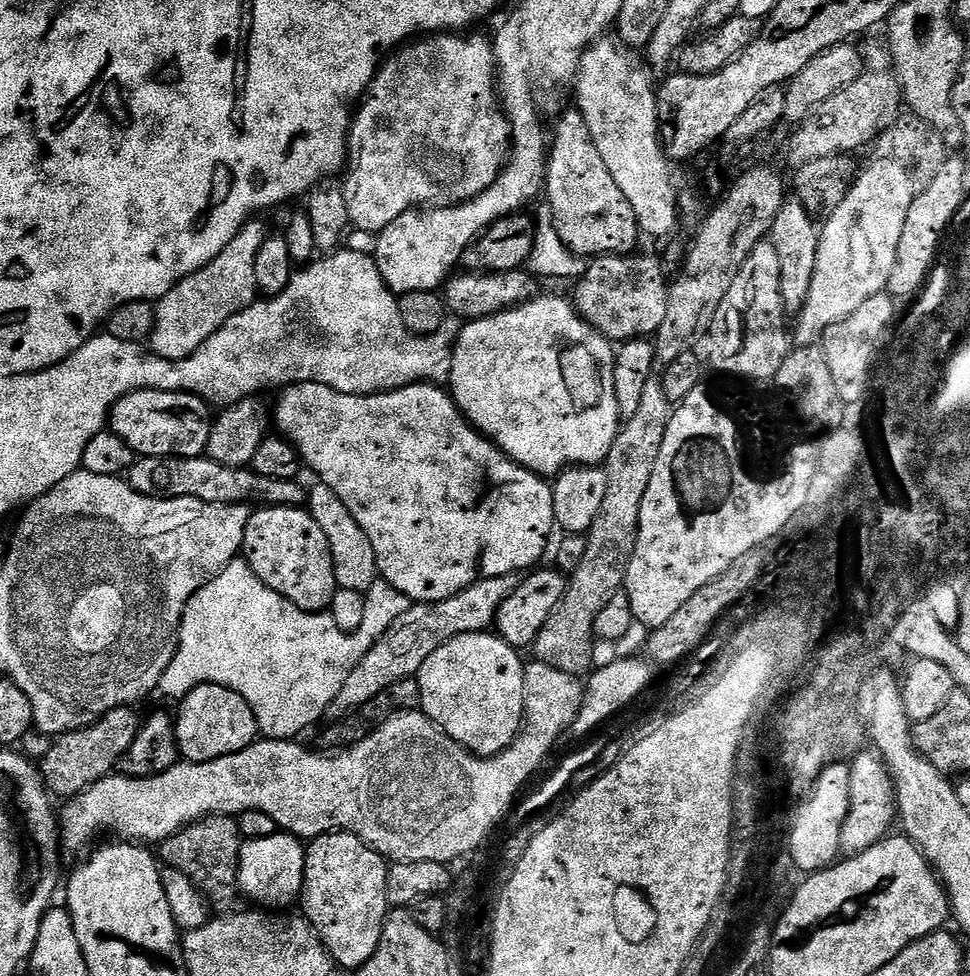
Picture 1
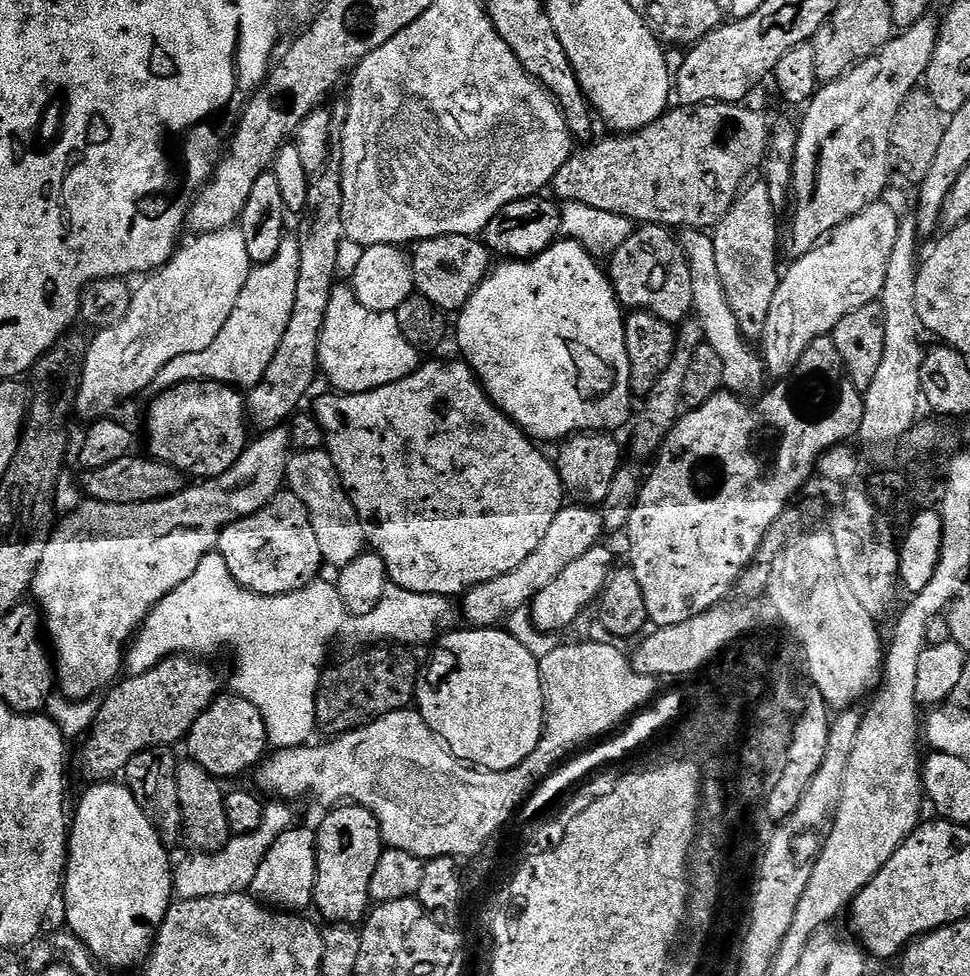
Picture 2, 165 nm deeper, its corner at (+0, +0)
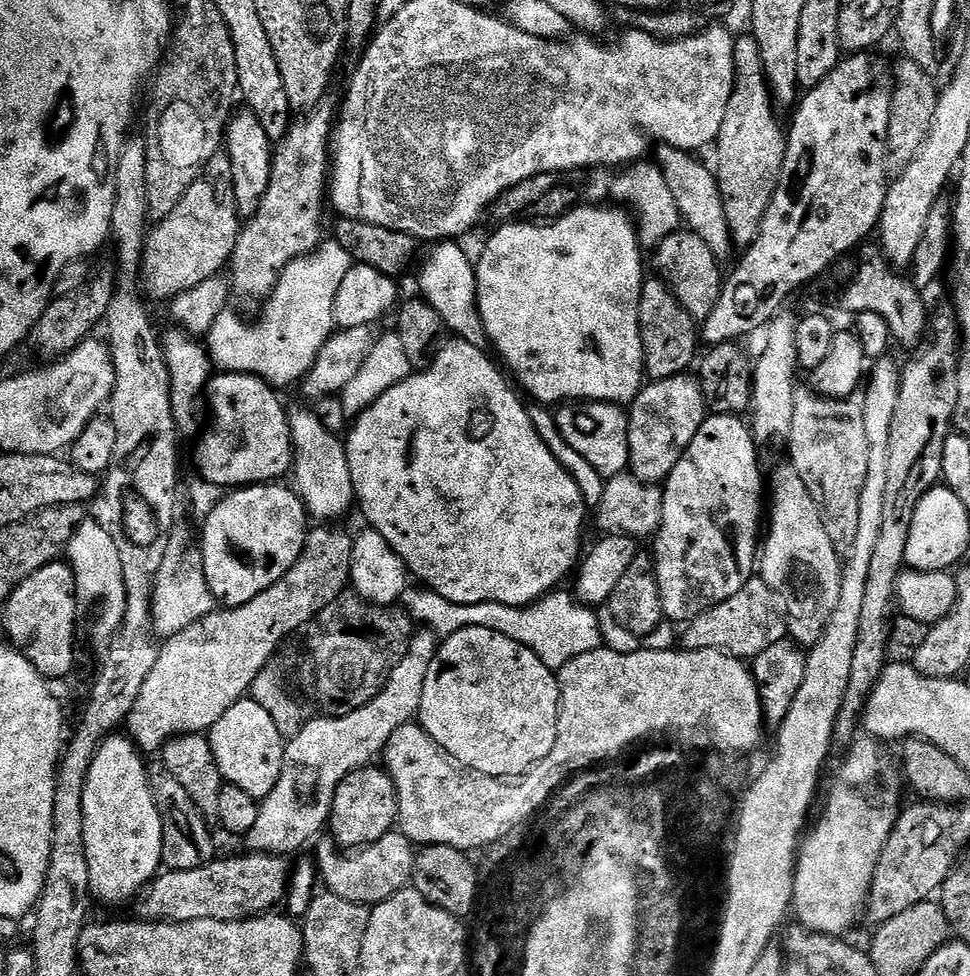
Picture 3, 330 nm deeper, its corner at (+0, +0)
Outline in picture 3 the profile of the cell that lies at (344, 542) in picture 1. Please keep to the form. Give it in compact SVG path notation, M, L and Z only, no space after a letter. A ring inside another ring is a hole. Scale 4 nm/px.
M293 407L288 414L288 425L292 431L294 449L290 476L296 479L295 491L303 500L309 517L316 519L317 516L320 522L340 522L357 503L345 441L331 433L311 407Z

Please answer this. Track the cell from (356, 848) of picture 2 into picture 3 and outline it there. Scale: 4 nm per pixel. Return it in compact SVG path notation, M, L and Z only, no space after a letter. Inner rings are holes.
M380 766L359 768L342 781L334 794L330 821L331 839L345 850L378 842L378 838L382 838L397 827L399 811L396 787L387 771Z

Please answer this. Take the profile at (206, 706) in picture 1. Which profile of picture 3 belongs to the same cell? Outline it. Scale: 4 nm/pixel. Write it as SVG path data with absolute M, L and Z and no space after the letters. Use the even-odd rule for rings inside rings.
M251 698L239 700L218 722L214 722L211 732L207 733L214 758L225 784L246 790L250 798L263 802L278 786L278 774L282 774L284 745L286 738L278 730L270 710Z

